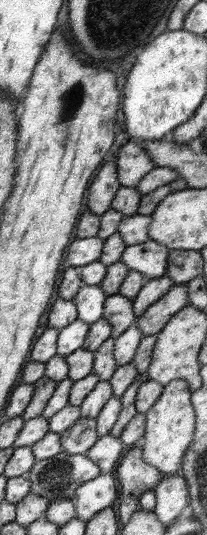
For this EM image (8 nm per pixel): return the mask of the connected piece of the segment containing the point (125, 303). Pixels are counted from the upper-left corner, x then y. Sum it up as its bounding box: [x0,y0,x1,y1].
[103,293,135,338]

